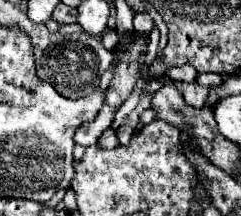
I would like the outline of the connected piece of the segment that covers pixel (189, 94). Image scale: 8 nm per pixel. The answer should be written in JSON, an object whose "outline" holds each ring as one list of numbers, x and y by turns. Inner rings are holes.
{"outline":[[172,82,172,84,184,92,184,100,192,108,202,108,206,104,206,100,208,100,210,90,212,90,212,86,200,86,198,82,192,82,192,84]]}

